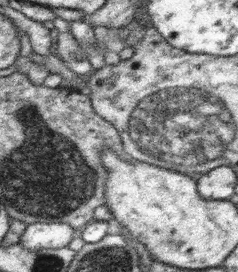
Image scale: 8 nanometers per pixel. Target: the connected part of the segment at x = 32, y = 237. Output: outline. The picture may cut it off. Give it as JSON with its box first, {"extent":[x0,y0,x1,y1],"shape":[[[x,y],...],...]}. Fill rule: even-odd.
{"extent":[20,222,75,251],"shape":[[[67,222],[27,224],[20,242],[22,246],[26,246],[26,250],[30,251],[62,249],[68,247],[75,230]]]}

